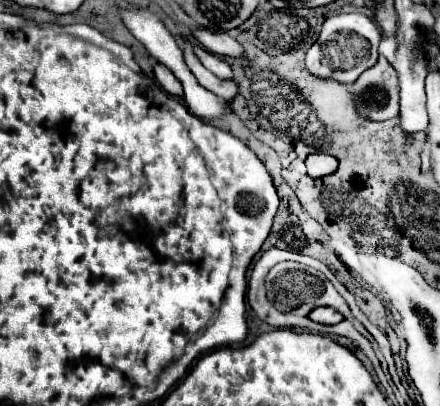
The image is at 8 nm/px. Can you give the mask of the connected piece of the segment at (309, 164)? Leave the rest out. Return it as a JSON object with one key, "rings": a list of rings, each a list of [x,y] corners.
{"rings":[[[310,154],[306,158],[306,168],[308,168],[310,178],[324,178],[324,176],[336,172],[338,160],[328,154]]]}

